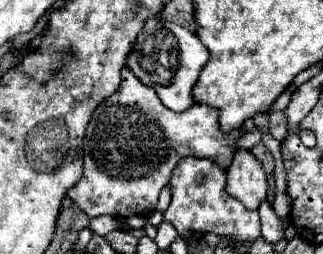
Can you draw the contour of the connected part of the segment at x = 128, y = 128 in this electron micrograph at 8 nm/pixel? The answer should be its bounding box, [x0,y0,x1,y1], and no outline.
[67,67,245,219]

